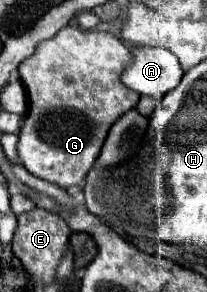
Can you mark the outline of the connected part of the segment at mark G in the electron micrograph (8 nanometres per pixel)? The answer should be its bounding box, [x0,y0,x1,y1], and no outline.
[16,25,140,189]

